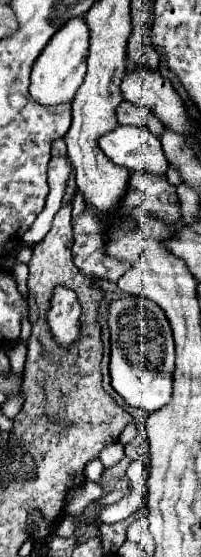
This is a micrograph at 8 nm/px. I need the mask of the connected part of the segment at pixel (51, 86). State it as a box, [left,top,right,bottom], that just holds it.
[30,16,90,106]

